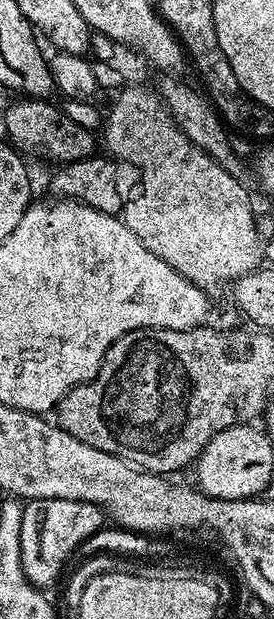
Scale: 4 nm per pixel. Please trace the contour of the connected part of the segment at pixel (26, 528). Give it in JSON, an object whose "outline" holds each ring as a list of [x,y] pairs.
{"outline":[[[36,499],[25,502],[20,523],[20,563],[26,578],[39,587],[47,587],[58,576],[61,578],[66,560],[101,527],[102,521],[104,514],[98,506],[76,499]]]}

